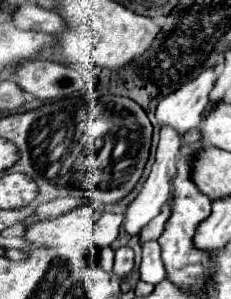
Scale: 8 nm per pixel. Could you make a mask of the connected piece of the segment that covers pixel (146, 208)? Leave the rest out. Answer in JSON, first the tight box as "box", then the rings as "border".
{"box":[124,127,182,235],"border":[[[162,127],[160,129],[160,145],[156,153],[156,163],[152,167],[152,173],[148,181],[144,183],[140,195],[136,201],[128,207],[126,219],[124,219],[124,229],[130,235],[138,235],[140,229],[156,217],[170,197],[170,181],[176,171],[176,161],[178,153],[182,147],[182,137],[178,131],[172,127]]]}

